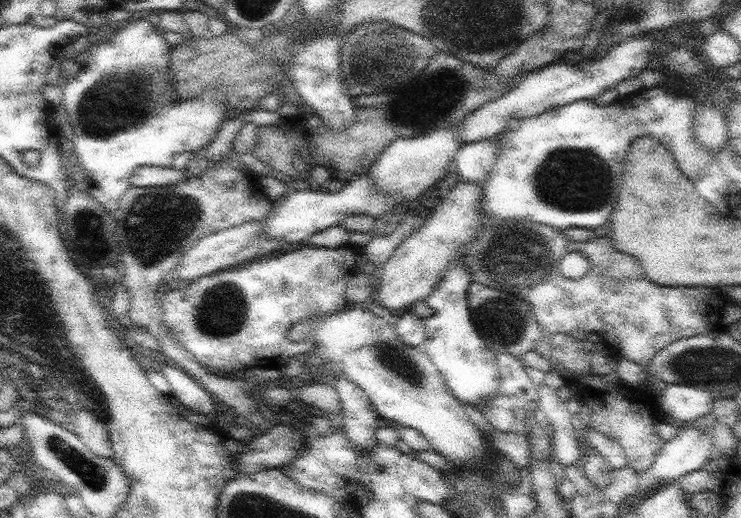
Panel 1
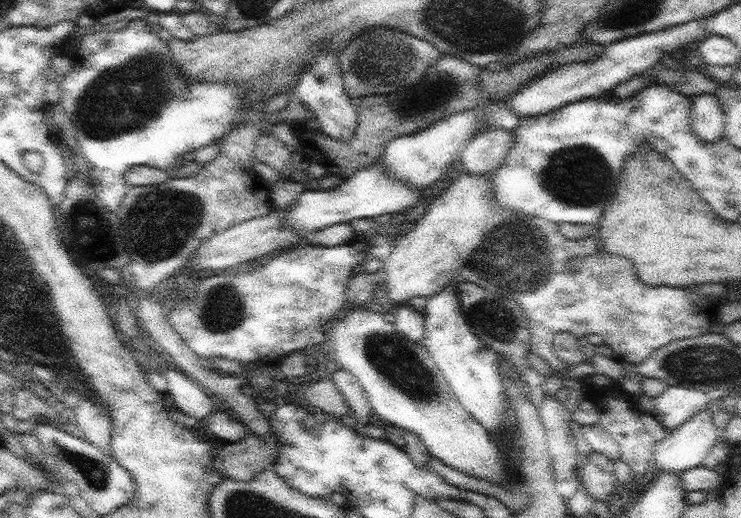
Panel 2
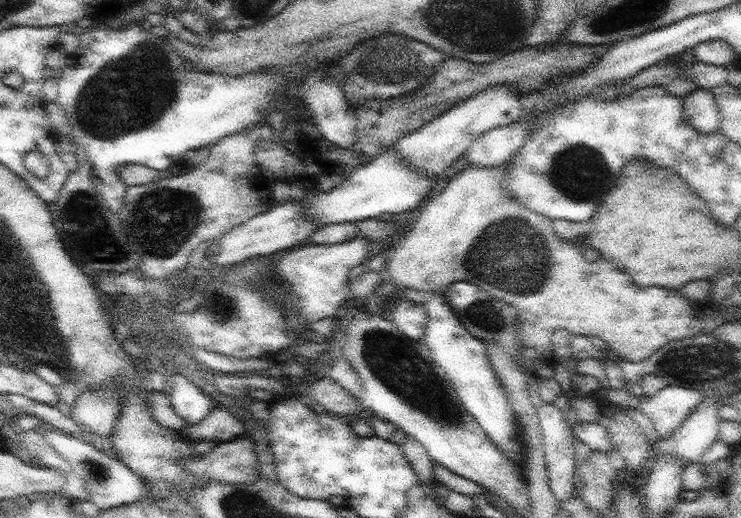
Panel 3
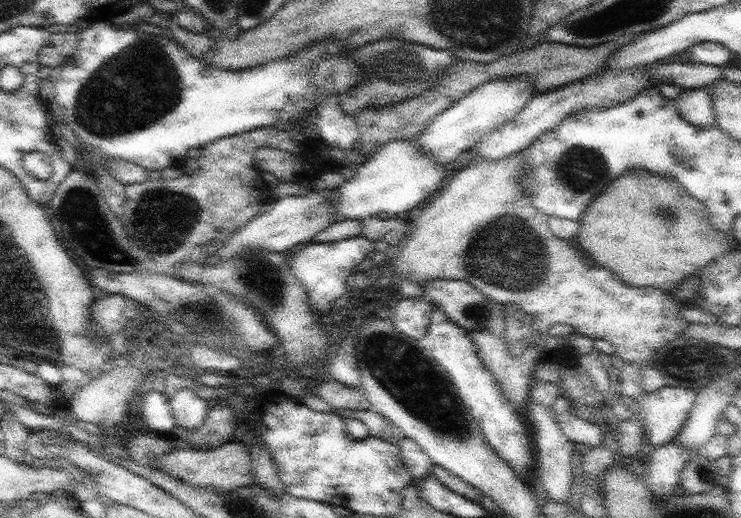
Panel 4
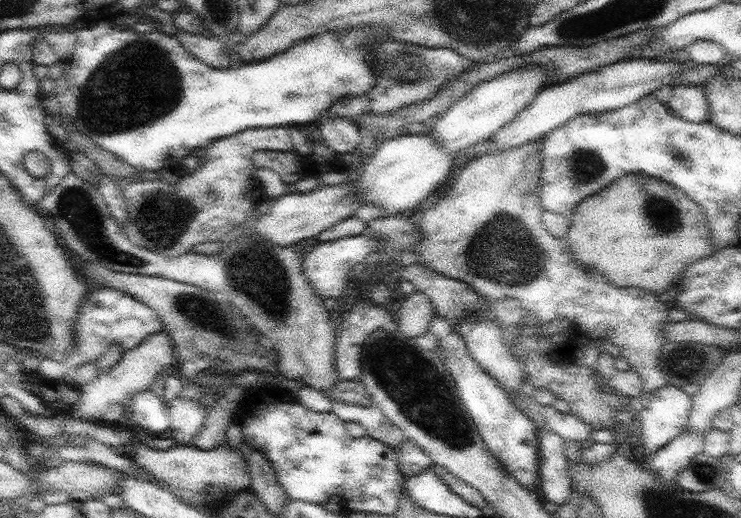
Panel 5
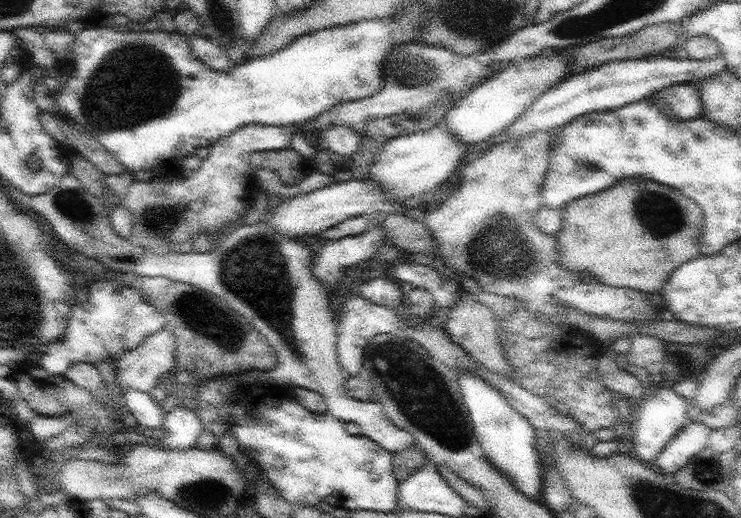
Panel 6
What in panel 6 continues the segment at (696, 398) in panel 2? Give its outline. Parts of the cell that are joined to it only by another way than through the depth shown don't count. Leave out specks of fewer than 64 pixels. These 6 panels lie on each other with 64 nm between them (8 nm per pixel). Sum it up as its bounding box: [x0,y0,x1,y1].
[633,386,692,464]

